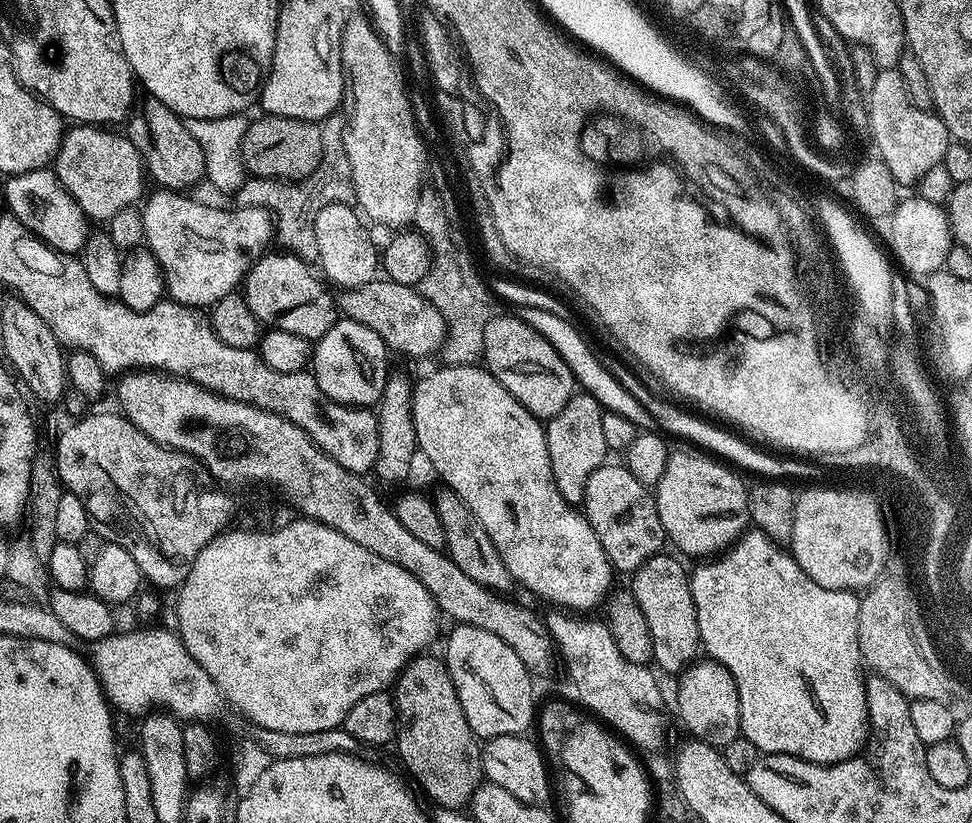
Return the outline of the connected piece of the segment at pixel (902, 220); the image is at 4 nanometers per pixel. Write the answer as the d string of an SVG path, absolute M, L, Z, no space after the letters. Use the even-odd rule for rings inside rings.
M912 194L899 201L890 217L892 224L892 252L896 255L895 263L901 264L909 277L927 278L932 272L939 272L946 262L946 254L950 254L952 245L952 227L948 221L947 211L934 202L926 202L918 194Z

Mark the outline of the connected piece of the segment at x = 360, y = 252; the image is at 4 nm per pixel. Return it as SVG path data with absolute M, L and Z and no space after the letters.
M352 204L322 206L313 222L314 234L317 236L316 254L321 268L319 271L329 281L332 279L337 284L337 289L361 288L364 284L377 279L382 256L378 251L378 244L376 248L375 242L368 237L363 223L365 224L365 221L361 213Z

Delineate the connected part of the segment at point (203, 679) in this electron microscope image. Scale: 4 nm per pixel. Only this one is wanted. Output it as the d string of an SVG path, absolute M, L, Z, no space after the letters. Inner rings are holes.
M136 628L133 632L117 631L101 640L91 641L92 656L90 663L100 680L100 688L108 698L109 705L117 713L125 712L128 716L143 717L153 710L163 710L181 722L199 722L205 726L211 725L211 720L220 720L230 705L218 690L214 678L194 662L190 650L180 641L175 631L167 632L164 628Z

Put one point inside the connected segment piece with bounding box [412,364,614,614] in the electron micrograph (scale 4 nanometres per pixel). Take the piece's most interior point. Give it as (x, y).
(488, 449)

